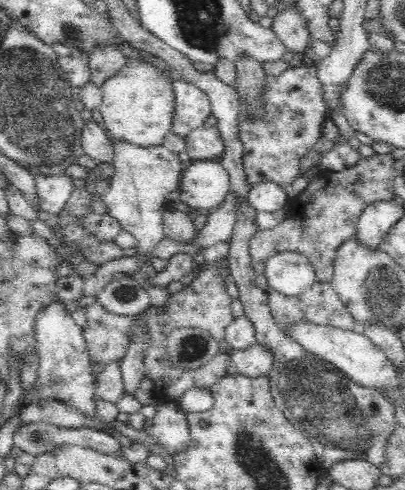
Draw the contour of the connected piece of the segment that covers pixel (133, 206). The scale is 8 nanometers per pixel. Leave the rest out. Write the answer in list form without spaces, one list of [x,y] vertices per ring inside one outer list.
[[[114,142],[113,148],[113,174],[102,196],[104,206],[107,214],[120,223],[122,229],[138,239],[139,255],[150,254],[152,248],[164,240],[164,212],[169,206],[168,196],[180,188],[182,161],[164,145],[144,148],[129,142]]]

